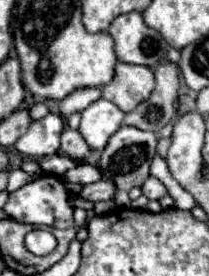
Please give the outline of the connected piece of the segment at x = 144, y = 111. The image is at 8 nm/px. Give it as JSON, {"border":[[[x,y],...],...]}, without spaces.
{"border":[[[161,63],[155,69],[155,89],[147,101],[135,111],[127,113],[123,125],[139,127],[143,131],[161,131],[169,121],[177,117],[173,107],[179,91],[179,69],[175,63]]]}

